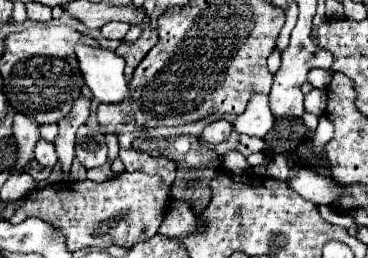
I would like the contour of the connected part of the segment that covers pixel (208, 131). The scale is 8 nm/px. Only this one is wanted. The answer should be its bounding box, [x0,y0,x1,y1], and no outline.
[203,120,233,144]

